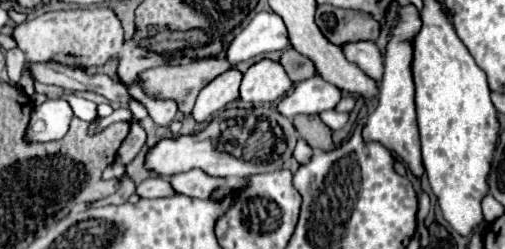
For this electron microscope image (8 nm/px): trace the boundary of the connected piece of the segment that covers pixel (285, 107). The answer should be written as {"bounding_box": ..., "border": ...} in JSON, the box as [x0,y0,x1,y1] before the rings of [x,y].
{"bounding_box":[277,74,341,116],"border":[[[319,74],[299,82],[277,106],[283,116],[297,114],[319,114],[325,110],[333,110],[341,100],[341,90],[329,82],[325,82]]]}

